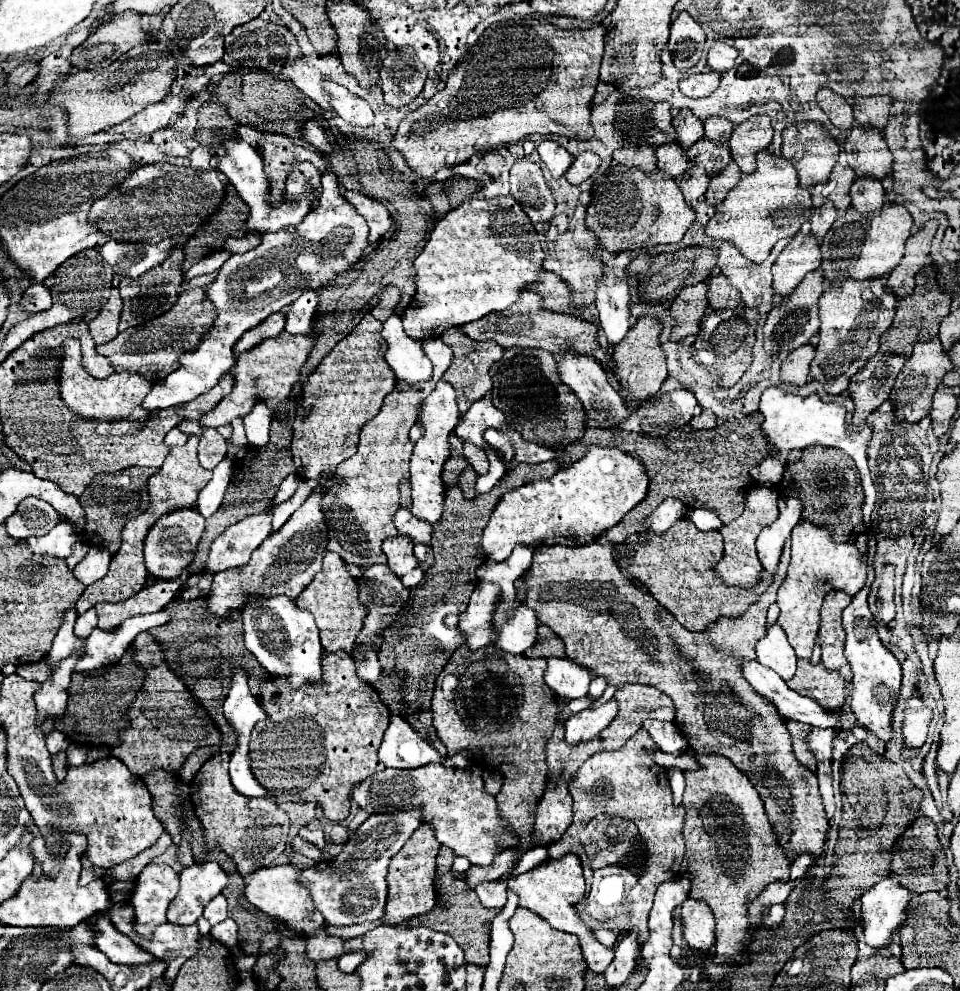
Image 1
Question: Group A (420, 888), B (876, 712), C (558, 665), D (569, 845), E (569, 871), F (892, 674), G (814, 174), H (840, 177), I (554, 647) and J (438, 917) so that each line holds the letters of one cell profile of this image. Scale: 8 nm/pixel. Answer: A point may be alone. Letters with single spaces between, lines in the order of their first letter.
A
B F
C
D
E
G
H
I
J

